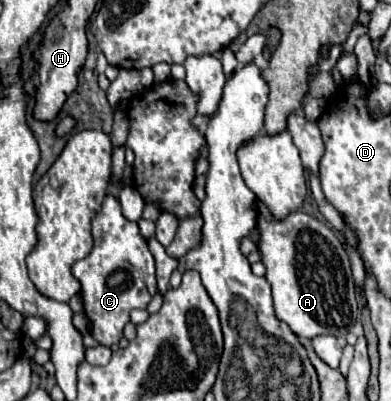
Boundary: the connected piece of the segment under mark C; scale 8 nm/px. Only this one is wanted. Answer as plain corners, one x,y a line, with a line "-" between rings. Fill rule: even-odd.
111,194
105,196
101,210
93,218
93,240
95,240
95,244
93,244
91,254
87,258
79,260
77,264
73,264
73,276
81,284
81,298
83,298
83,304
85,304
85,314
91,322
93,338
103,346
113,346
123,336
123,326
129,322
129,312
133,308
147,308
147,304
151,302
153,294
149,292
147,284
153,284
153,282
151,282
151,278
147,280
145,272
155,270
155,262
153,262
153,256
147,248
147,240
139,232
137,222
131,222
121,214
121,204

